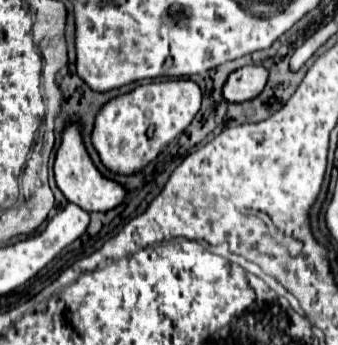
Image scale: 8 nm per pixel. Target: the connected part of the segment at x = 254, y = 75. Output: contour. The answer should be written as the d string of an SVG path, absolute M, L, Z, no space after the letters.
M243 66L227 78L223 86L223 98L233 104L253 100L255 96L261 94L265 82L267 82L267 70L263 66Z

